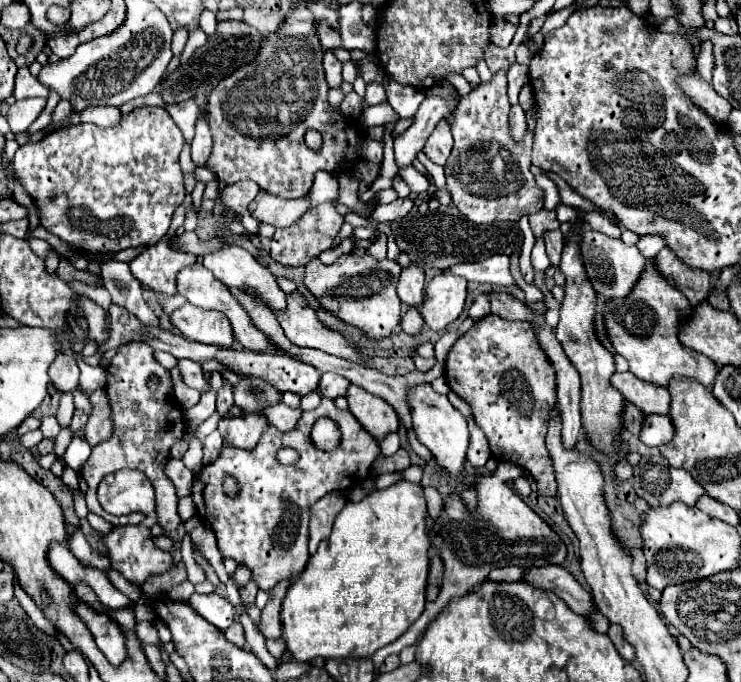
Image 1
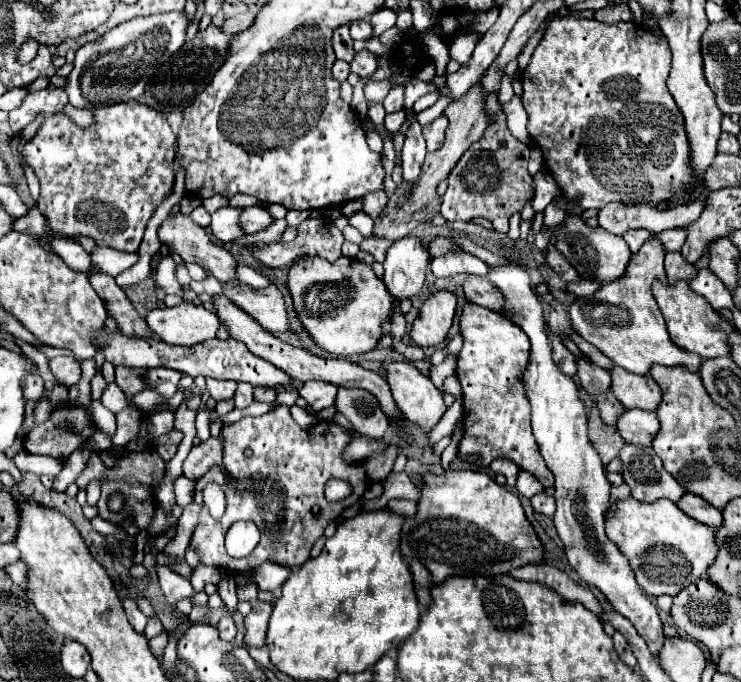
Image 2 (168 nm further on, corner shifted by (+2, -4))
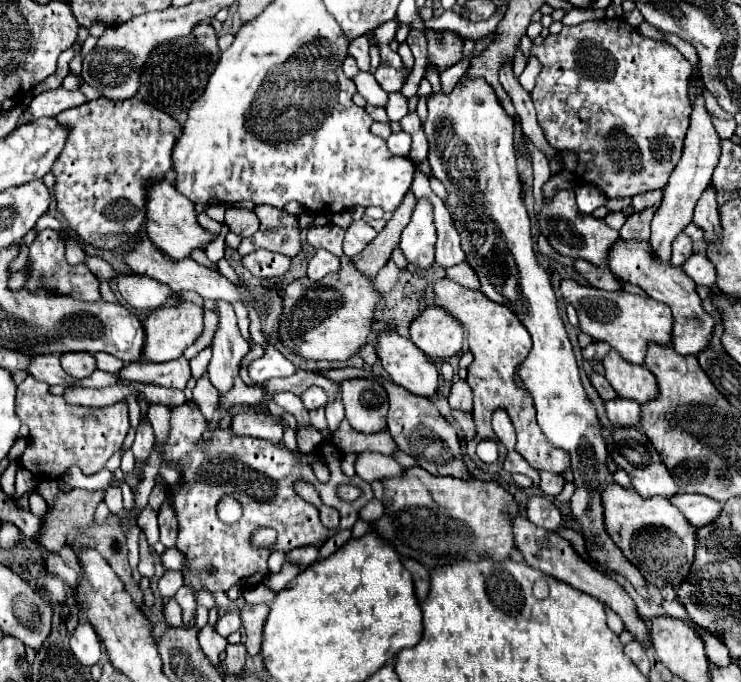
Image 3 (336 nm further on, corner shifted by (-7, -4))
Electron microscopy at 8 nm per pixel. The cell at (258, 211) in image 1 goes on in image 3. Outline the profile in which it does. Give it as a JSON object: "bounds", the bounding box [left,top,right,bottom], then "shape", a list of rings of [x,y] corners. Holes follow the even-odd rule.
{"bounds":[223,208,259,236],"shape":[[[227,208],[223,222],[239,236],[253,236],[259,230],[259,218],[245,208]]]}

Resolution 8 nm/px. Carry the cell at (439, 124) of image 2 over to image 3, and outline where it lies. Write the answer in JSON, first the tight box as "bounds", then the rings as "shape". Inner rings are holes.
{"bounds":[425,74,649,596],"shape":[[[467,74],[449,94],[431,94],[427,98],[427,108],[425,134],[429,140],[429,164],[433,174],[447,188],[445,206],[451,210],[455,228],[461,234],[461,248],[467,256],[467,264],[479,278],[479,290],[493,302],[511,308],[531,334],[533,348],[521,364],[519,376],[523,376],[523,384],[535,400],[537,422],[543,434],[551,444],[571,454],[577,486],[571,498],[571,514],[581,526],[591,556],[625,576],[641,596],[649,596],[641,572],[625,560],[623,552],[605,532],[601,492],[611,480],[605,466],[607,446],[595,408],[581,386],[579,368],[559,316],[551,278],[533,252],[529,212],[521,198],[521,180],[513,150],[513,118],[503,112],[495,90],[485,80],[475,80]]]}

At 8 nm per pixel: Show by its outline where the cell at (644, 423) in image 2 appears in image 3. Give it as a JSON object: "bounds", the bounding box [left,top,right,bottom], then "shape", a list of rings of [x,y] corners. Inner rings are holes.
{"bounds":[605,398,641,428],"shape":[[[623,398],[605,400],[605,410],[611,424],[635,426],[635,428],[641,426],[641,406],[635,404],[635,400],[623,400]]]}

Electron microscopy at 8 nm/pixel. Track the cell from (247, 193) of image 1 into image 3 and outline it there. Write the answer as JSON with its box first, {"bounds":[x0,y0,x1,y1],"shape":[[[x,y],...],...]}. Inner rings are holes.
{"bounds":[237,204,303,258],"shape":[[[265,204],[257,206],[255,214],[260,220],[260,227],[251,238],[241,240],[237,248],[241,256],[259,248],[267,248],[271,252],[279,252],[289,258],[295,258],[301,252],[303,244],[301,244],[301,228],[297,216]]]}

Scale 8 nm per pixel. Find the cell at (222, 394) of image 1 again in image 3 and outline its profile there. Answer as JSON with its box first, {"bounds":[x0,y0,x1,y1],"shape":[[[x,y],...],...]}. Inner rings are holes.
{"bounds":[207,300,249,392],"shape":[[[215,300],[219,324],[213,336],[213,358],[207,368],[207,378],[219,392],[227,392],[239,374],[239,362],[249,352],[247,340],[237,328],[237,316],[231,304]]]}

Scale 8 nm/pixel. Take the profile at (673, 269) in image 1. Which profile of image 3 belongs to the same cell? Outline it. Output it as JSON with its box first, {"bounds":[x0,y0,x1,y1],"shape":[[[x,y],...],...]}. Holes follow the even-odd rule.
{"bounds":[671,234,691,266],"shape":[[[679,234],[673,240],[673,252],[671,252],[671,264],[673,266],[681,266],[689,256],[691,256],[691,238],[687,234]]]}

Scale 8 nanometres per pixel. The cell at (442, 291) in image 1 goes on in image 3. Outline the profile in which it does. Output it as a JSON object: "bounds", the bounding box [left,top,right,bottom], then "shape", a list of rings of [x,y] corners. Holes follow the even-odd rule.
{"bounds":[409,308,463,360],"shape":[[[425,308],[409,328],[409,338],[433,360],[447,360],[463,350],[463,328],[441,308]]]}

